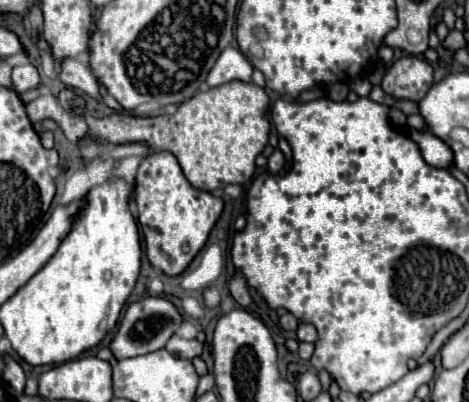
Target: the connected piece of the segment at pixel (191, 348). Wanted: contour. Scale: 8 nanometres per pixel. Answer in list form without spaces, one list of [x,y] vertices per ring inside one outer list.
[[[173,336],[165,350],[177,358],[187,358],[187,360],[193,360],[197,356],[203,354],[203,344],[199,340],[185,340],[185,338],[179,338],[179,336]]]

